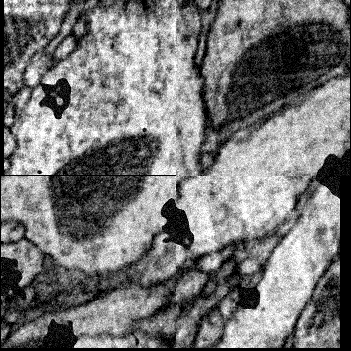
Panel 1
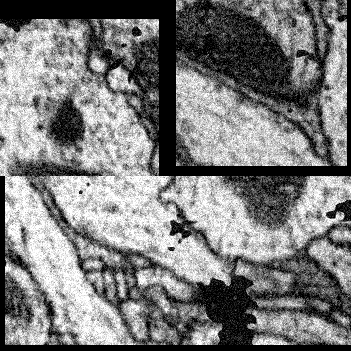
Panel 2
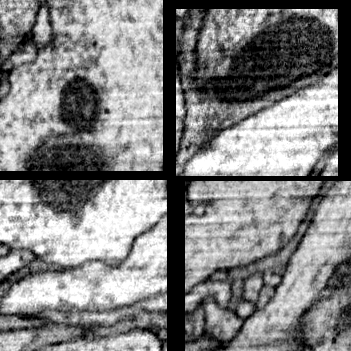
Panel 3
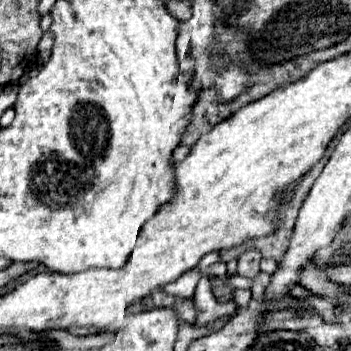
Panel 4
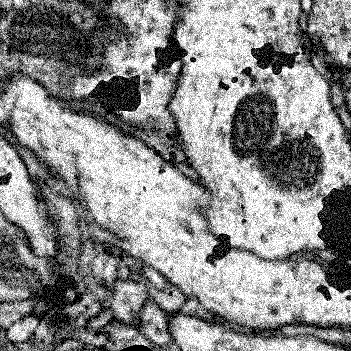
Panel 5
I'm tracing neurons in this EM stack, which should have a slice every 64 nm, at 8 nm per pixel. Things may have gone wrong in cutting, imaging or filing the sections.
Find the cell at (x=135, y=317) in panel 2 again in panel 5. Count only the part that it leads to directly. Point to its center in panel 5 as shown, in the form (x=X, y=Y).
(x=153, y=323)

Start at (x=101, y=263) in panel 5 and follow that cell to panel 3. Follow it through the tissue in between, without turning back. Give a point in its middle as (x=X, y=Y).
(x=252, y=286)

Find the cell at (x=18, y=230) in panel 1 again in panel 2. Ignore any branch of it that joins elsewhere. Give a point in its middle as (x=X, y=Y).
(x=341, y=235)

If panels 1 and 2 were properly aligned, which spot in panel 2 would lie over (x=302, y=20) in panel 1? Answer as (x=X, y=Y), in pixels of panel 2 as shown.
(x=217, y=10)

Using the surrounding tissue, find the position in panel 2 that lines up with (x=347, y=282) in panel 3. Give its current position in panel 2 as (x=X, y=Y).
(x=16, y=270)

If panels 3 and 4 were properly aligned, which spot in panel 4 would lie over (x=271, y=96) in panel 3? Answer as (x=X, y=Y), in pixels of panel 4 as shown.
(x=290, y=74)

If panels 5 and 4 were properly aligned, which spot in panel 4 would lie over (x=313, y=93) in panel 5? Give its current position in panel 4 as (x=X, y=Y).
(x=32, y=106)

